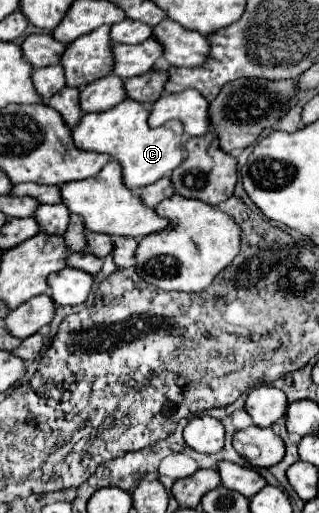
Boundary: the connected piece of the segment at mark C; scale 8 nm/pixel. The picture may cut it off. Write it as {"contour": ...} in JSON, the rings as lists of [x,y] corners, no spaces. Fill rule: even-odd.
{"contour":[[[126,98],[110,110],[84,114],[70,134],[78,150],[104,152],[116,158],[118,164],[122,166],[124,186],[134,190],[150,182],[156,182],[162,176],[168,176],[184,160],[182,144],[186,136],[182,134],[182,126],[178,126],[178,122],[166,122],[166,126],[150,128],[148,116],[150,116],[148,106],[142,106],[140,102],[130,102],[130,98]]]}

